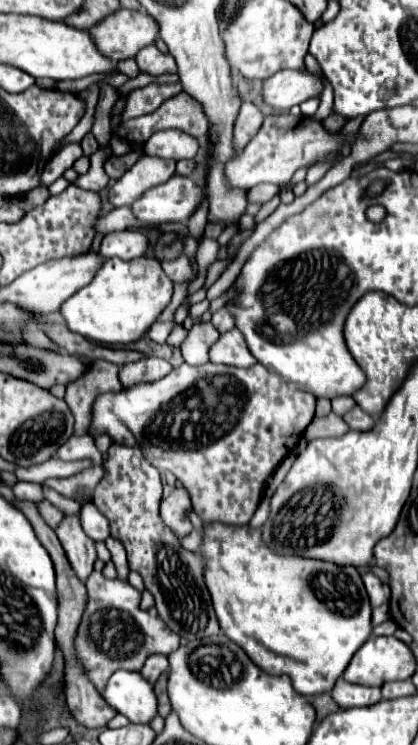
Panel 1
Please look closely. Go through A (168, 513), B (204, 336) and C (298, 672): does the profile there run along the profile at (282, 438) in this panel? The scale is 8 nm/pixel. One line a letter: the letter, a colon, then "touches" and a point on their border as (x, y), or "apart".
A: touches (189, 496)
B: touches (196, 365)
C: touches (226, 524)

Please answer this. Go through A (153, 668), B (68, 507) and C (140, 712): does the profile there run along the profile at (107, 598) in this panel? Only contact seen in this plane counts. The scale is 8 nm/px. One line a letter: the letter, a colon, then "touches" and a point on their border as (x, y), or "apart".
A: touches (151, 655)
B: apart
C: touches (116, 672)

